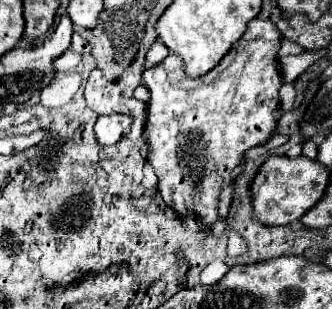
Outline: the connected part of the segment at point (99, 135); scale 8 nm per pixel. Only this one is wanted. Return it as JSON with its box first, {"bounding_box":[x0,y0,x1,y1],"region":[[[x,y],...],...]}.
{"bounding_box":[94,114,132,144],"region":[[[108,114],[100,116],[94,130],[96,130],[96,140],[100,144],[116,144],[124,132],[128,132],[132,126],[132,116],[130,114]]]}

